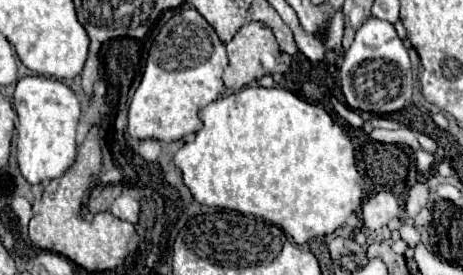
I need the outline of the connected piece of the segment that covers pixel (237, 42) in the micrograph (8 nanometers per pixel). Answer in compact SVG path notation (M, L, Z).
M249 23L249 25L241 27L239 33L225 47L227 47L227 55L229 55L229 67L223 73L223 83L225 83L225 87L229 87L233 91L239 91L241 87L249 85L251 81L261 79L263 75L285 73L291 65L291 57L287 53L281 55L271 29L265 27L263 23Z

